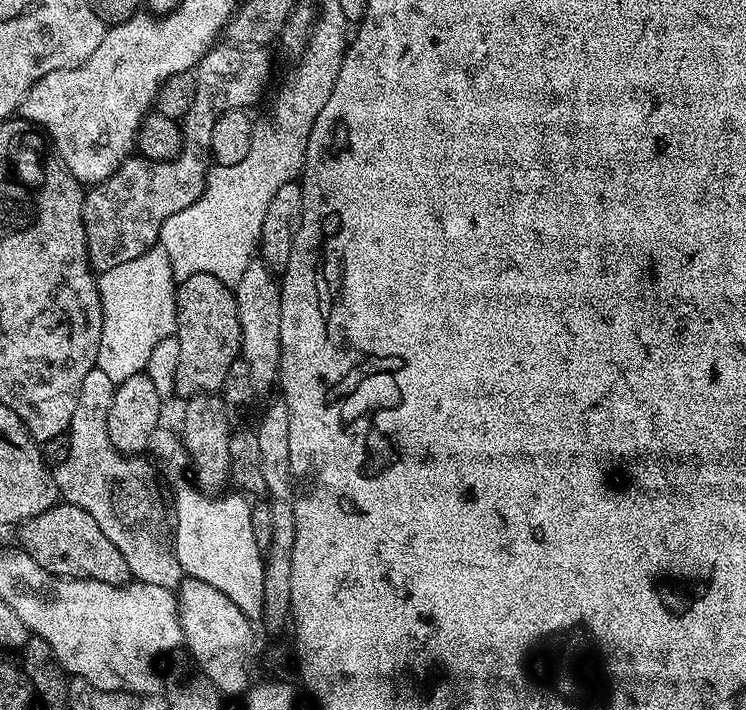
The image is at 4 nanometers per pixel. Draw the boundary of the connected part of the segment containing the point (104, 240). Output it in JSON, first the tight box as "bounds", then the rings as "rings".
{"bounds":[84,42,272,273],"rings":[[[231,42],[213,46],[194,69],[194,106],[190,106],[182,121],[184,145],[180,153],[172,160],[146,160],[139,154],[133,155],[111,178],[87,189],[84,232],[88,235],[90,264],[97,273],[130,262],[130,258],[138,258],[159,241],[162,226],[170,214],[194,206],[208,181],[212,155],[210,134],[214,122],[230,110],[248,110],[251,104],[259,102],[272,76],[268,51],[264,46],[241,46]]]}

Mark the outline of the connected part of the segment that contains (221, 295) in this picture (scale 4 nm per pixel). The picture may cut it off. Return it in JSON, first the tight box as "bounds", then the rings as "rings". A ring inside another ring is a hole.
{"bounds":[175,274,240,398],"rings":[[[190,274],[190,278],[179,281],[176,289],[176,331],[175,336],[178,338],[178,374],[176,375],[175,395],[181,398],[196,396],[199,392],[219,393],[223,389],[230,366],[238,359],[240,354],[240,323],[238,322],[238,306],[236,305],[236,293],[231,287],[222,282],[218,282],[218,278],[214,278],[214,274]]]}

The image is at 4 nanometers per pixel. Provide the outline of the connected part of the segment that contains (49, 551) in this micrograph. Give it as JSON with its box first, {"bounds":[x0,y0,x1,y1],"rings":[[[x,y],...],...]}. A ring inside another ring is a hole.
{"bounds":[19,502,130,584],"rings":[[[57,502],[52,508],[48,508],[42,514],[25,520],[19,525],[19,547],[38,566],[55,576],[66,576],[74,580],[97,580],[107,584],[129,583],[130,573],[122,554],[110,544],[106,535],[98,528],[98,523],[76,505],[65,502]]]}

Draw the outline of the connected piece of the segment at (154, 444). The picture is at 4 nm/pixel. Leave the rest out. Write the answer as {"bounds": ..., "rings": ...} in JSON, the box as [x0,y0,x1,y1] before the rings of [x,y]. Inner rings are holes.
{"bounds":[147,426,265,618],"rings":[[[167,426],[156,428],[154,434],[150,434],[147,451],[153,452],[164,463],[164,472],[176,491],[174,551],[185,577],[206,582],[222,591],[249,618],[263,617],[265,553],[254,539],[254,526],[250,523],[252,504],[249,497],[244,494],[228,496],[229,494],[200,491],[186,475],[190,461],[181,433],[177,429],[175,432]]]}

